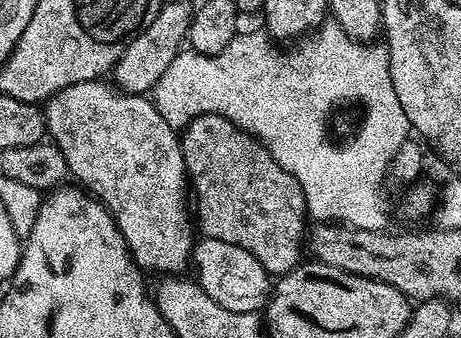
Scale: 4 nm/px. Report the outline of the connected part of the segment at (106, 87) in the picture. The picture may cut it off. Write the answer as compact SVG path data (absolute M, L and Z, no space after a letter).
M99 78L88 82L76 82L64 90L60 90L49 100L45 101L44 111L46 114L46 130L49 139L64 154L66 167L71 177L75 176L77 183L83 189L89 190L97 199L101 200L110 209L110 215L118 223L124 242L128 246L130 255L134 257L134 263L143 270L158 272L157 274L182 274L185 268L192 264L194 245L196 243L196 224L192 219L191 209L188 207L188 177L184 166L184 154L182 153L182 141L175 125L164 122L164 118L158 113L158 107L154 105L153 99L142 94L123 92L113 83Z

